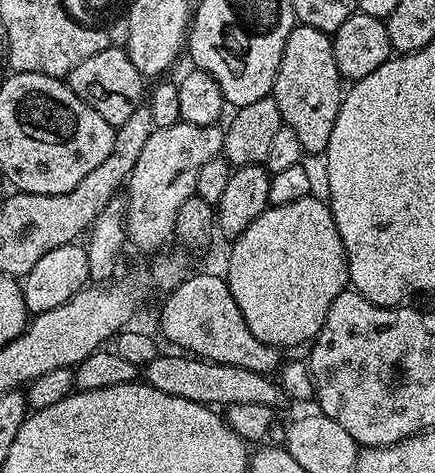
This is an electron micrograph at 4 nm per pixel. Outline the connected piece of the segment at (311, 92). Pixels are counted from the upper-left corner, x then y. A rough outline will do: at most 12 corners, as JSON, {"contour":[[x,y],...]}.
{"contour":[[296,25],[272,98],[321,156],[344,98],[327,32]]}

